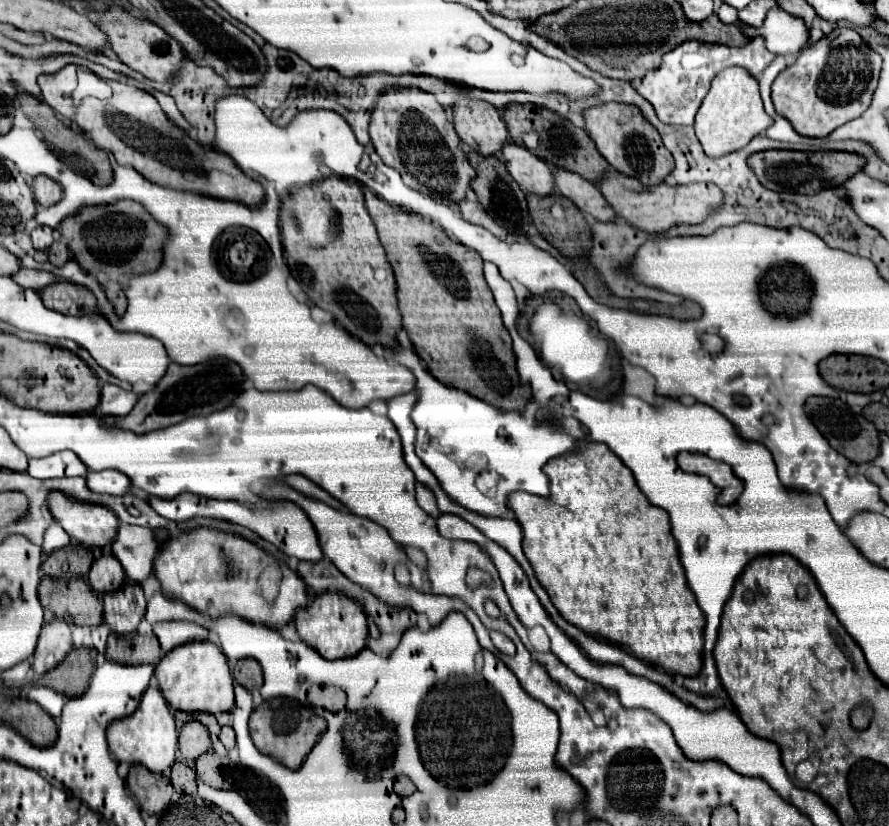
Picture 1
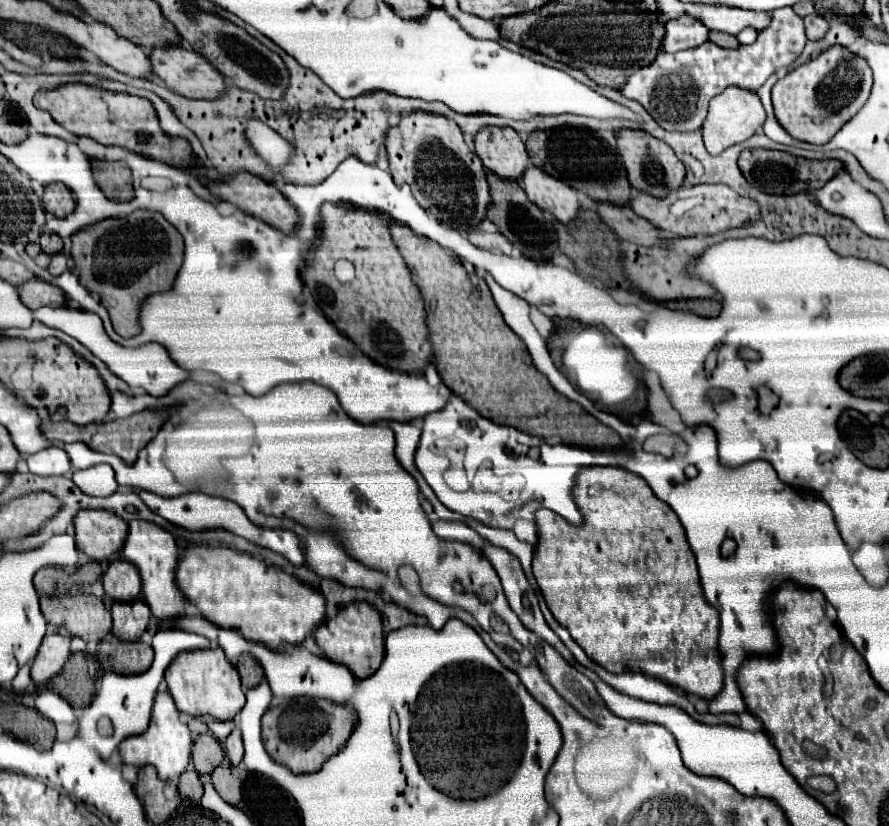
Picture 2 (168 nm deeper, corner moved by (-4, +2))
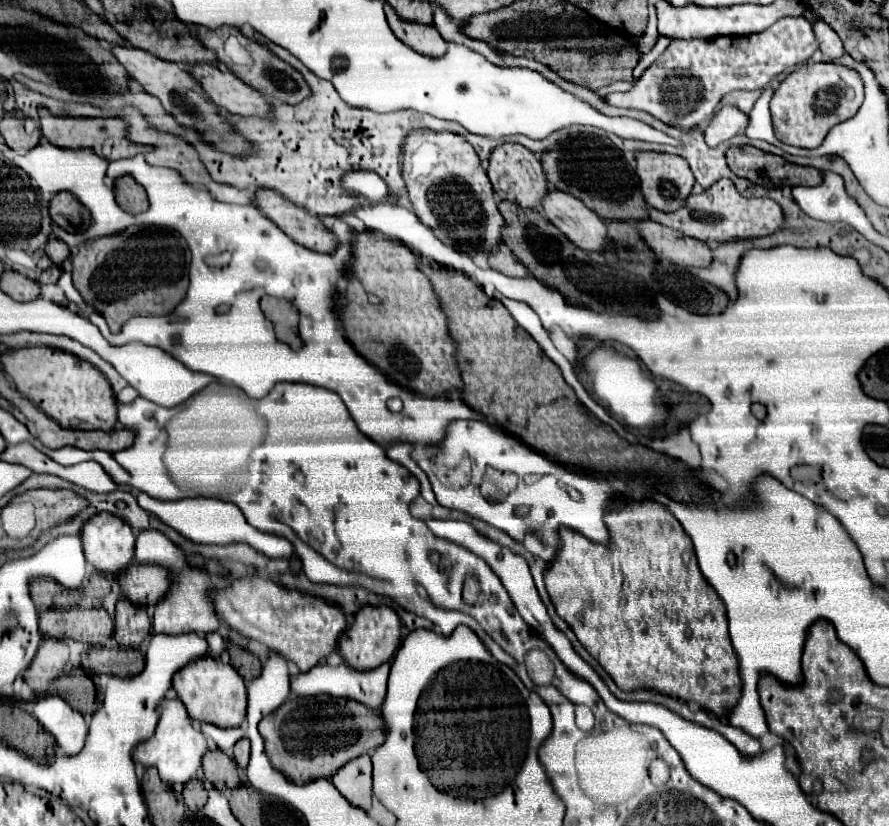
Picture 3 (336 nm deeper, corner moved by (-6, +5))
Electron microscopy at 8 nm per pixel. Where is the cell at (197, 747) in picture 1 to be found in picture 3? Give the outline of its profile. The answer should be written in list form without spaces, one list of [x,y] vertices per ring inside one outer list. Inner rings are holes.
[[[208,750],[202,762],[202,768],[204,768],[206,780],[212,782],[216,790],[226,792],[242,784],[236,762],[232,762],[232,758],[228,758],[222,750]]]

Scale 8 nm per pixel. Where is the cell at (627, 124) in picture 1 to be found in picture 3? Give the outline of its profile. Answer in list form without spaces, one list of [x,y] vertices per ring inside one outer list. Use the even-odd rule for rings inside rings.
[[[640,152],[640,154],[636,154],[636,164],[638,164],[636,174],[640,176],[640,190],[642,190],[648,206],[652,206],[660,212],[676,212],[684,206],[684,202],[690,196],[692,186],[696,182],[690,172],[690,166],[684,158],[670,156],[670,154],[656,154],[656,152]]]

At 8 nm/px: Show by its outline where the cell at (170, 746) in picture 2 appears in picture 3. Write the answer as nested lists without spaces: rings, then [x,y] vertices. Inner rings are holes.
[[[176,698],[176,700],[162,702],[160,722],[156,726],[156,732],[152,734],[152,738],[138,744],[132,756],[134,756],[134,762],[140,762],[144,766],[156,766],[164,782],[184,784],[196,776],[198,768],[202,766],[202,756],[206,754],[206,750],[208,750],[208,744],[204,734],[192,726],[184,704]]]

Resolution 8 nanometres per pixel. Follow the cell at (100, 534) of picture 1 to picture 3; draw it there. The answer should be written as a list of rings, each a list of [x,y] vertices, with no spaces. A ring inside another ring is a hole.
[[[96,514],[80,534],[84,556],[94,570],[116,576],[134,560],[134,532],[114,514]]]

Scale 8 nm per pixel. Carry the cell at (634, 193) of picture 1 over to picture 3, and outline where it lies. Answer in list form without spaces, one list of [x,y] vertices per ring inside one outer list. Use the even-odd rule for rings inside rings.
[[[726,178],[718,180],[712,188],[704,190],[702,194],[692,194],[684,206],[676,214],[664,214],[660,210],[650,208],[650,220],[680,230],[686,236],[698,238],[702,242],[732,242],[732,240],[748,240],[748,238],[762,238],[770,236],[784,228],[784,212],[782,208],[770,198],[744,198]]]

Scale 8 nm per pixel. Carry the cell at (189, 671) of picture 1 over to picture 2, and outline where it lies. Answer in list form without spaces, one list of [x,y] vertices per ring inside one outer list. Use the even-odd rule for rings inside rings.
[[[220,647],[216,649],[196,649],[196,651],[184,651],[180,653],[170,667],[166,669],[166,685],[168,691],[176,703],[176,709],[198,717],[198,715],[210,715],[220,721],[234,719],[234,715],[244,707],[246,697],[240,687],[240,675],[236,667],[226,659]]]

